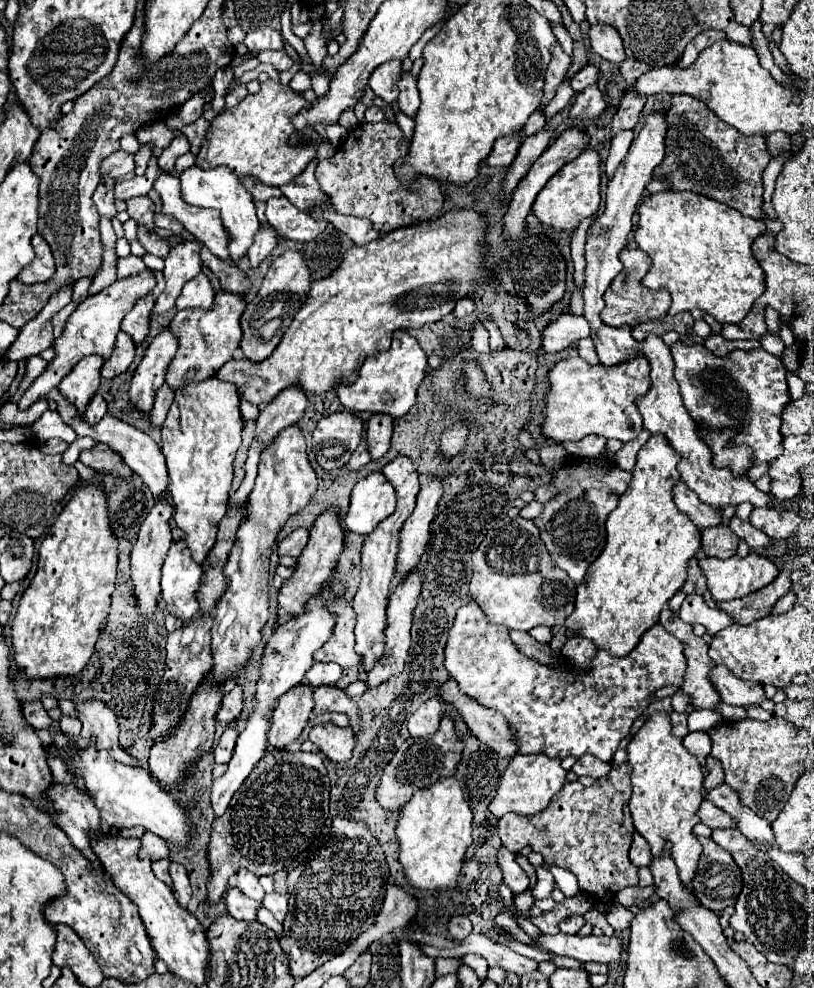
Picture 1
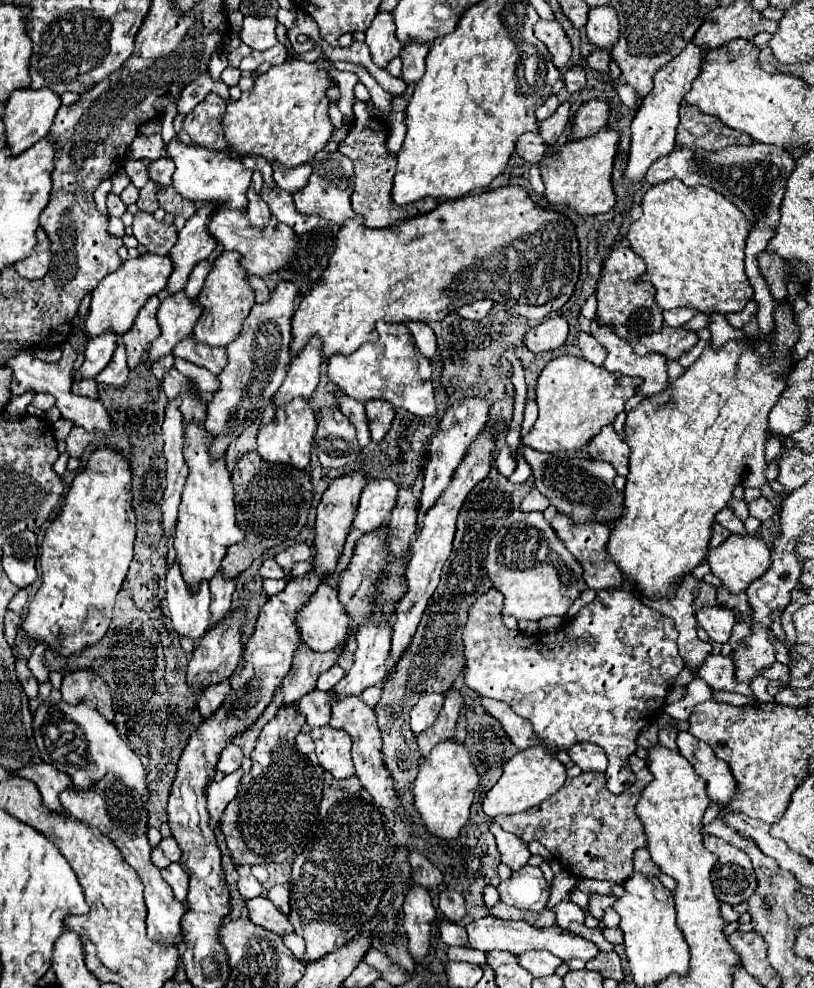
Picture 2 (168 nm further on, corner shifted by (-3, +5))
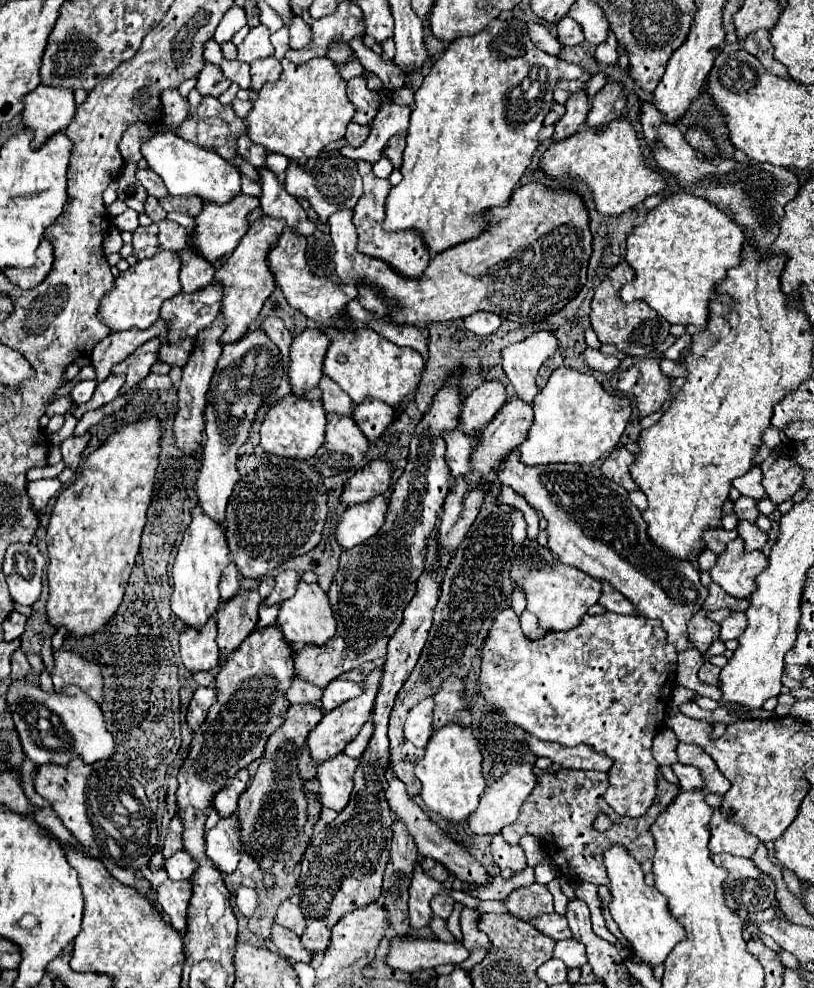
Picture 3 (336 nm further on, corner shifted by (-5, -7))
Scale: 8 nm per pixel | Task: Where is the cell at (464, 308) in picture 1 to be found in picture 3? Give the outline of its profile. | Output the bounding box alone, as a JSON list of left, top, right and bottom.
[464,311,502,335]

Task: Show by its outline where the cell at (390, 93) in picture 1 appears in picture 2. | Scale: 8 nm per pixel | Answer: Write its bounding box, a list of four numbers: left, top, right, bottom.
[366,11,402,67]

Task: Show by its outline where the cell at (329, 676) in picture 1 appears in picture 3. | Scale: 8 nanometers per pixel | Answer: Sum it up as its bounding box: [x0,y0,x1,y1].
[322,679,360,711]

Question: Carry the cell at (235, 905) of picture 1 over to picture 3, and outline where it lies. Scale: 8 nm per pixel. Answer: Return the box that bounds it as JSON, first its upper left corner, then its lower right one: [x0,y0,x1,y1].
[270,925,312,963]

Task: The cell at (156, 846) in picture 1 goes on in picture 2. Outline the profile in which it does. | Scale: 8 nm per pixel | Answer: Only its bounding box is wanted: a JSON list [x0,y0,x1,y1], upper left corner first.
[158,837,182,861]

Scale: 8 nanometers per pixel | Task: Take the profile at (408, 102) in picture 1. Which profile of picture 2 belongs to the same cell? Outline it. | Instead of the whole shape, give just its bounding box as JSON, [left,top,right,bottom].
[402,41,430,83]

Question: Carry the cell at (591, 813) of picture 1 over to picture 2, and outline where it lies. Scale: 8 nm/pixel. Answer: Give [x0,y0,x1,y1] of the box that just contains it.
[494,755,654,883]

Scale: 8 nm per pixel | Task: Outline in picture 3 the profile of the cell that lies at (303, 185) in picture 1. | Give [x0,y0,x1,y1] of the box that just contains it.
[266,153,290,183]

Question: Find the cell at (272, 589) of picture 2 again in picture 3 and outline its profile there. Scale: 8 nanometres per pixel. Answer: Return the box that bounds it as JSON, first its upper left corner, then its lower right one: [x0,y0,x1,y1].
[258,603,280,627]

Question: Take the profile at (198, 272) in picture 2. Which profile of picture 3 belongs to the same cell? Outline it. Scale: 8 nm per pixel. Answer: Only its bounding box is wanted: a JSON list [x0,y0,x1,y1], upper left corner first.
[180,245,216,293]

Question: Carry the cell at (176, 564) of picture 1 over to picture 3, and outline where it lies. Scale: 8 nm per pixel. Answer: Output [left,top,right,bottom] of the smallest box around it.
[180,617,218,673]

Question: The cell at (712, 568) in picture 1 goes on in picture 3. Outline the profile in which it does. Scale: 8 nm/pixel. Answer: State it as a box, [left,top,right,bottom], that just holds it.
[710,537,768,599]

